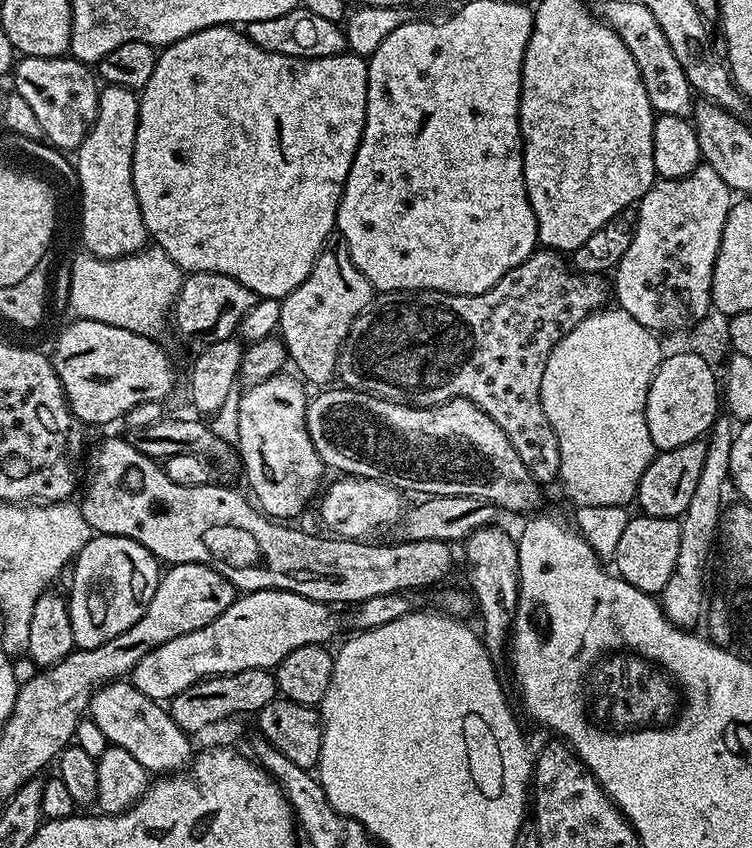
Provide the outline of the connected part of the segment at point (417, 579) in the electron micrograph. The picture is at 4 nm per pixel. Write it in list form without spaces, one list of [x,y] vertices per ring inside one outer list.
[[[110,436],[102,439],[86,458],[86,464],[90,466],[90,474],[92,476],[85,492],[84,498],[80,500],[80,509],[82,510],[83,518],[87,524],[97,535],[106,536],[122,536],[128,537],[132,541],[138,542],[142,546],[146,546],[156,559],[167,565],[173,564],[204,564],[210,565],[218,570],[223,577],[231,582],[240,592],[257,592],[259,589],[282,589],[284,592],[292,592],[301,594],[302,597],[310,598],[311,601],[318,601],[329,606],[337,606],[336,604],[353,604],[365,601],[366,598],[372,598],[375,595],[394,593],[394,592],[410,592],[412,588],[426,588],[438,583],[444,579],[450,572],[452,566],[452,552],[447,541],[438,539],[418,539],[395,542],[396,544],[372,544],[376,542],[367,542],[359,540],[345,540],[343,537],[333,536],[316,536],[290,524],[285,524],[279,521],[274,521],[264,515],[260,510],[249,500],[249,502],[236,490],[226,486],[220,486],[215,482],[209,482],[202,486],[179,486],[178,483],[172,483],[170,478],[163,470],[163,467],[151,456],[142,454],[141,451],[131,444],[129,439]]]

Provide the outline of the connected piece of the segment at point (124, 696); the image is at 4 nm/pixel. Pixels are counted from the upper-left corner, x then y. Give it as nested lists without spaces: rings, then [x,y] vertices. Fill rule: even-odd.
[[[127,679],[113,680],[92,694],[87,715],[106,734],[109,745],[126,750],[149,774],[172,774],[193,759],[189,733],[174,722],[171,711],[163,703],[146,698]],[[185,763],[185,764],[184,764]]]

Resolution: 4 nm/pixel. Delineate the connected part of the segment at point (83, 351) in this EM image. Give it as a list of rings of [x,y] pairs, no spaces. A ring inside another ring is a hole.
[[[79,318],[73,319],[73,324],[68,324],[60,332],[60,337],[56,340],[56,345],[50,351],[50,359],[52,361],[52,368],[58,374],[58,378],[64,387],[64,393],[68,399],[68,404],[72,408],[72,413],[80,420],[80,423],[85,426],[91,424],[108,424],[111,420],[119,421],[128,411],[133,410],[134,406],[139,406],[144,402],[163,401],[164,396],[168,396],[172,392],[172,360],[155,344],[155,339],[152,336],[143,336],[137,332],[131,332],[125,328],[118,326],[110,326],[106,322],[94,322],[93,320],[82,320]]]

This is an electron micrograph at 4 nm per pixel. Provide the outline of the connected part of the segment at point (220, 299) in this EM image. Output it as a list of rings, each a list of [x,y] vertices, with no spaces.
[[[194,272],[185,275],[184,284],[180,293],[176,295],[176,303],[172,305],[170,313],[171,323],[176,323],[176,328],[184,336],[201,336],[201,341],[227,340],[239,329],[240,323],[246,317],[258,298],[242,282],[230,278],[226,274],[217,272]]]

